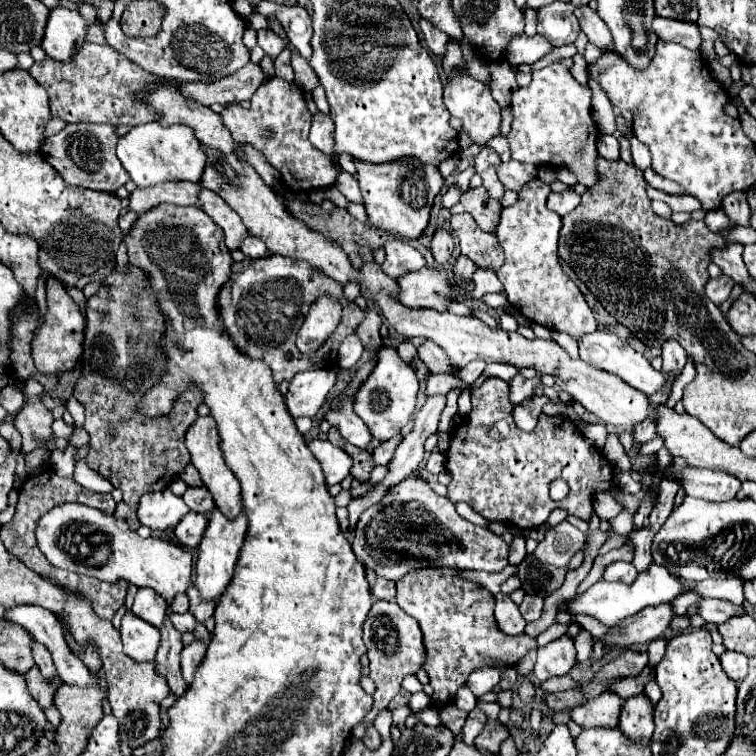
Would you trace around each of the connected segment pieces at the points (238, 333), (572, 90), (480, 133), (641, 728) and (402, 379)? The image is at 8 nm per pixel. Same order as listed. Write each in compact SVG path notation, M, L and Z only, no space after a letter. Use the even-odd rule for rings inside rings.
M269 255L251 259L245 257L241 263L233 263L233 275L229 281L229 297L227 297L227 285L223 287L219 295L219 315L225 323L229 335L233 337L235 345L245 353L247 357L265 361L271 371L275 383L281 383L283 379L291 381L299 371L305 371L309 363L311 369L319 369L321 365L315 365L311 359L307 359L303 353L295 347L297 329L303 325L313 301L317 297L329 295L343 305L343 316L337 331L333 337L347 337L355 331L355 327L365 319L363 311L355 303L347 303L343 297L343 287L335 281L329 281L315 269L311 269L305 261L293 261L289 257Z
M553 63L545 69L533 71L533 81L529 87L517 89L513 93L511 111L513 125L507 141L511 145L511 157L521 163L531 165L551 165L555 169L569 169L575 173L577 181L585 187L595 185L597 173L597 125L593 121L591 89L573 79L567 67ZM583 151L585 155L579 155Z
M463 63L461 67L455 67L455 75L447 79L445 85L445 107L453 117L459 117L463 121L463 131L471 137L471 141L479 147L485 147L487 141L499 135L501 127L501 107L491 95L491 87L477 81L475 77L469 75L467 65Z
M643 693L625 701L621 709L619 729L625 733L625 737L629 737L631 743L649 745L653 735L653 705Z
M385 345L385 349L377 353L375 369L367 377L367 381L361 385L361 389L357 391L353 409L367 423L373 437L387 441L395 437L401 431L401 427L411 421L415 403L417 403L417 391L419 391L419 383L417 383L413 367L401 361L393 347Z

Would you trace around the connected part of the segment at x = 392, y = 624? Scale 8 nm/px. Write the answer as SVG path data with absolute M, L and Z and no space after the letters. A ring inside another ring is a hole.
M377 601L373 603L367 621L363 625L363 641L367 647L369 657L369 677L375 681L375 703L371 713L363 719L363 723L371 723L381 709L389 705L389 701L399 693L401 681L405 675L415 675L423 661L425 661L425 647L423 647L423 633L419 629L419 623L409 617L397 603L389 601Z

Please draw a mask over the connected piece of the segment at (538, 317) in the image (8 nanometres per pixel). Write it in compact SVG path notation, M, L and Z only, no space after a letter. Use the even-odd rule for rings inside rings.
M533 179L529 185L523 185L517 201L511 207L503 209L497 239L505 251L505 265L497 271L497 277L505 287L509 303L521 315L529 317L529 321L533 323L563 331L577 339L585 333L593 333L597 329L597 323L579 287L561 271L562 260L557 257L561 217L545 207L549 193L549 185Z

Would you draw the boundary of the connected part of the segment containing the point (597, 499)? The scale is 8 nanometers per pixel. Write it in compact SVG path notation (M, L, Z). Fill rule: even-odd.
M601 491L593 495L593 509L599 515L599 519L613 519L621 513L621 505L611 491Z

